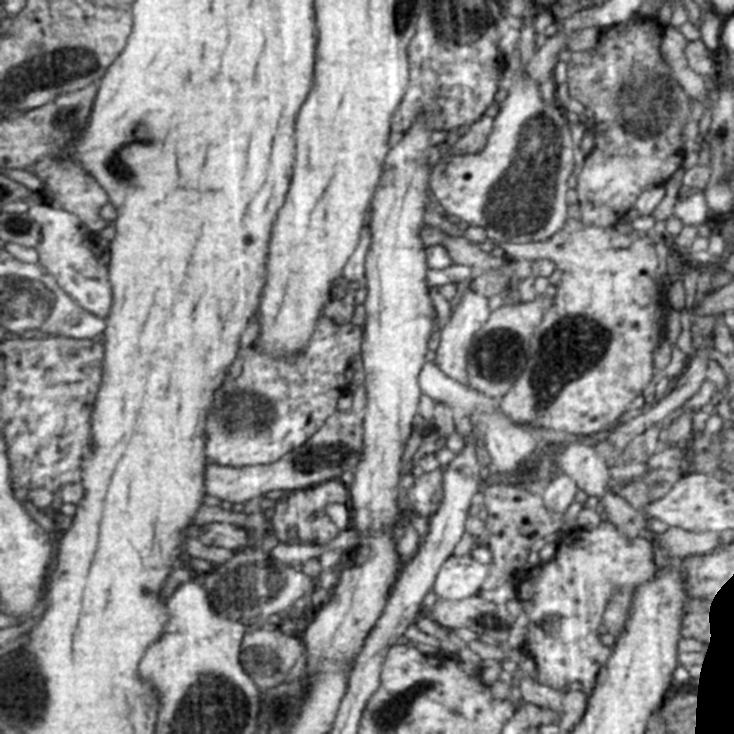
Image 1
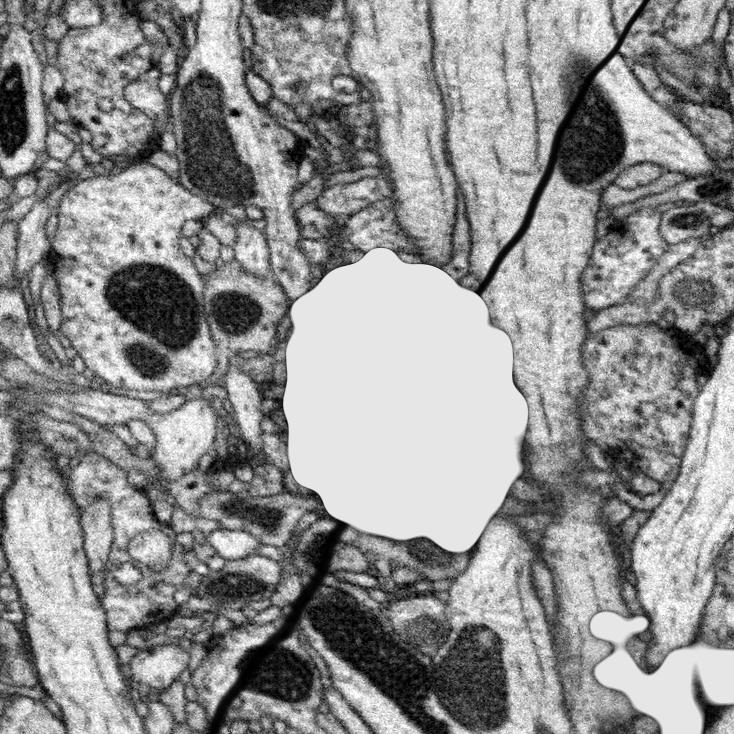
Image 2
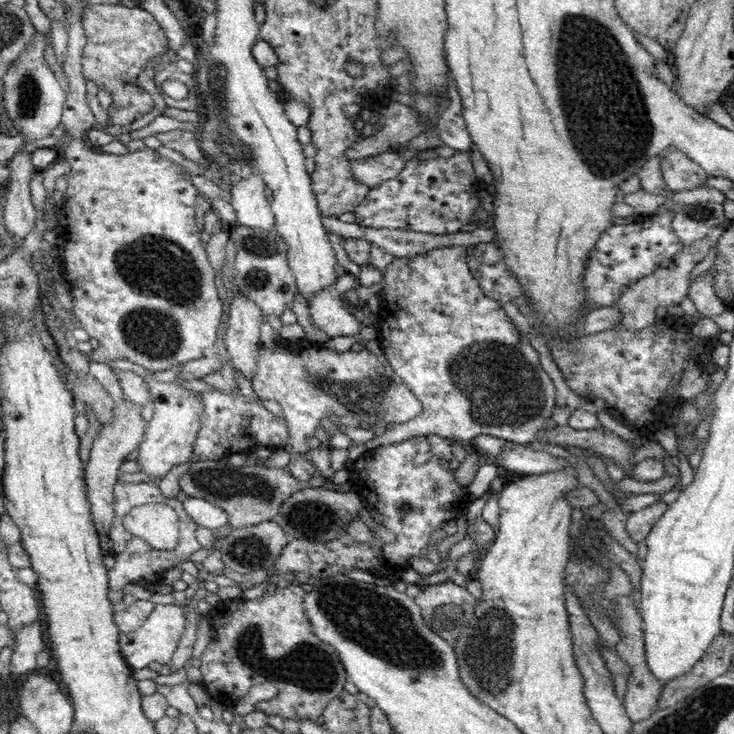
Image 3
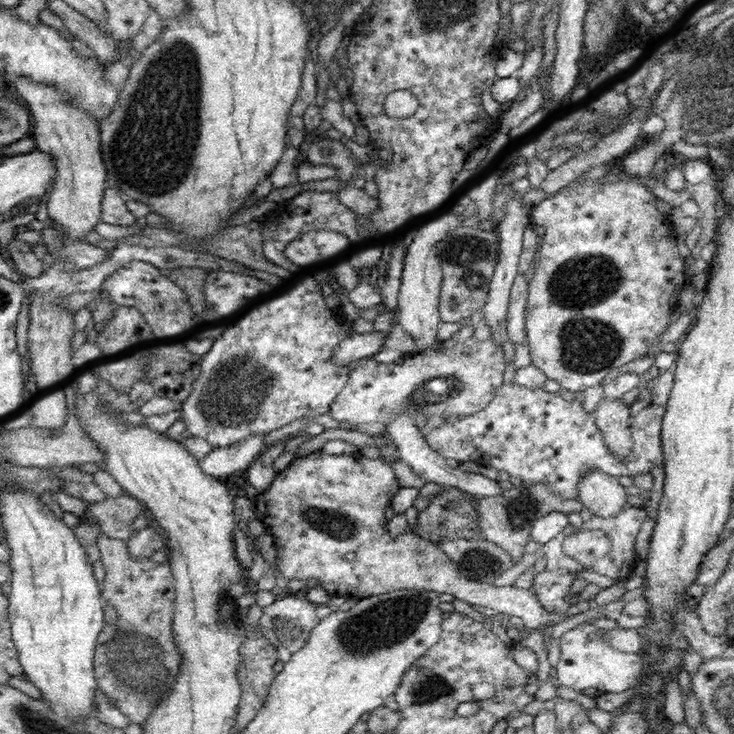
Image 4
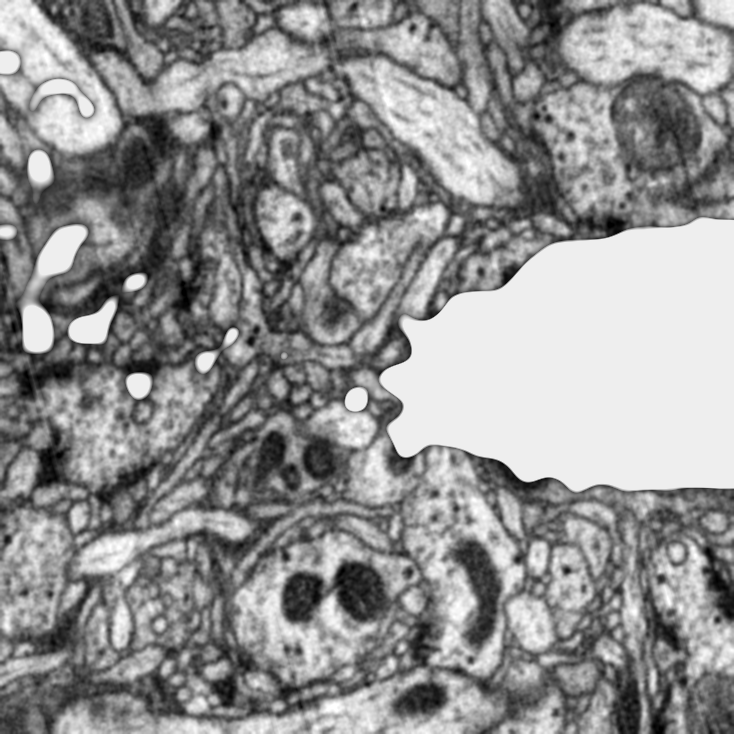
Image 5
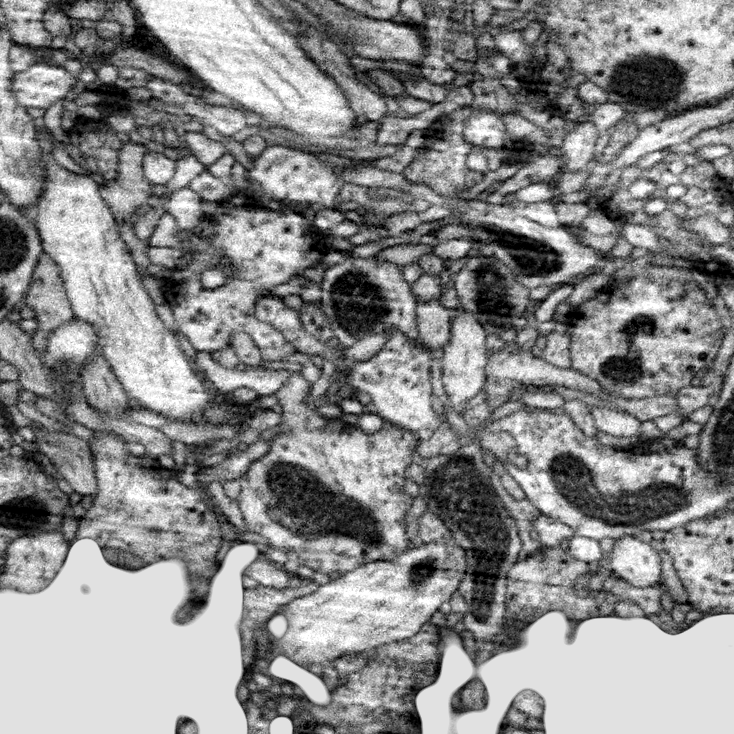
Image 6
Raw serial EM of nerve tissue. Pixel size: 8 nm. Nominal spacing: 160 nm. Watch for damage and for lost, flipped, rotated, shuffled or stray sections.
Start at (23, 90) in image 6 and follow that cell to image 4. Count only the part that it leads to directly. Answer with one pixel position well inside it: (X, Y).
(25, 177)

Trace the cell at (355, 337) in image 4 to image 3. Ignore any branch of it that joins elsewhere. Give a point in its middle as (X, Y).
(328, 313)

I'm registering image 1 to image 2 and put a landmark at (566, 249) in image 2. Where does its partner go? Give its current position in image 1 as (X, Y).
(146, 270)

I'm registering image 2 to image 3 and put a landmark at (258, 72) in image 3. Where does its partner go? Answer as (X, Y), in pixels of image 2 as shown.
(245, 98)

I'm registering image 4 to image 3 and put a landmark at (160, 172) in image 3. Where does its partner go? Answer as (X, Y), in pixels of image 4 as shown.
(582, 184)

